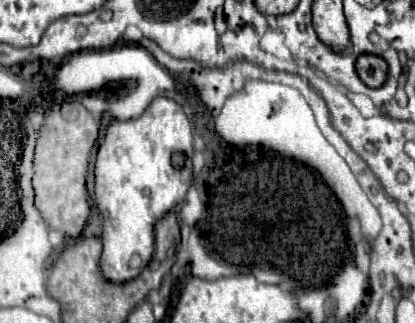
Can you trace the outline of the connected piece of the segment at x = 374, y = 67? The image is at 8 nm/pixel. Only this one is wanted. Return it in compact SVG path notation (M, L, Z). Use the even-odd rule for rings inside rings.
M360 54L356 60L356 72L360 76L360 80L370 86L370 88L378 88L386 82L386 72L388 72L388 64L382 56L374 56L374 54Z

